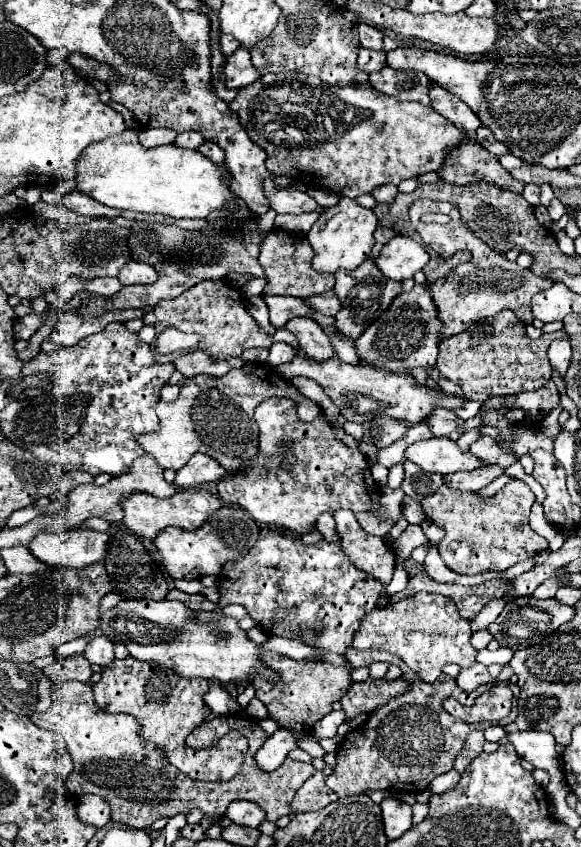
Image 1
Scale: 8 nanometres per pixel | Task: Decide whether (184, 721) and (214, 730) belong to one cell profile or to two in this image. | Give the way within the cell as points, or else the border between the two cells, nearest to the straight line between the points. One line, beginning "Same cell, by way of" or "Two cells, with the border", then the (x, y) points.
Two cells, with the border (205, 722), (202, 725), (199, 725), (198, 728), (193, 729), (192, 733), (189, 733), (189, 736), (186, 738), (186, 742)

